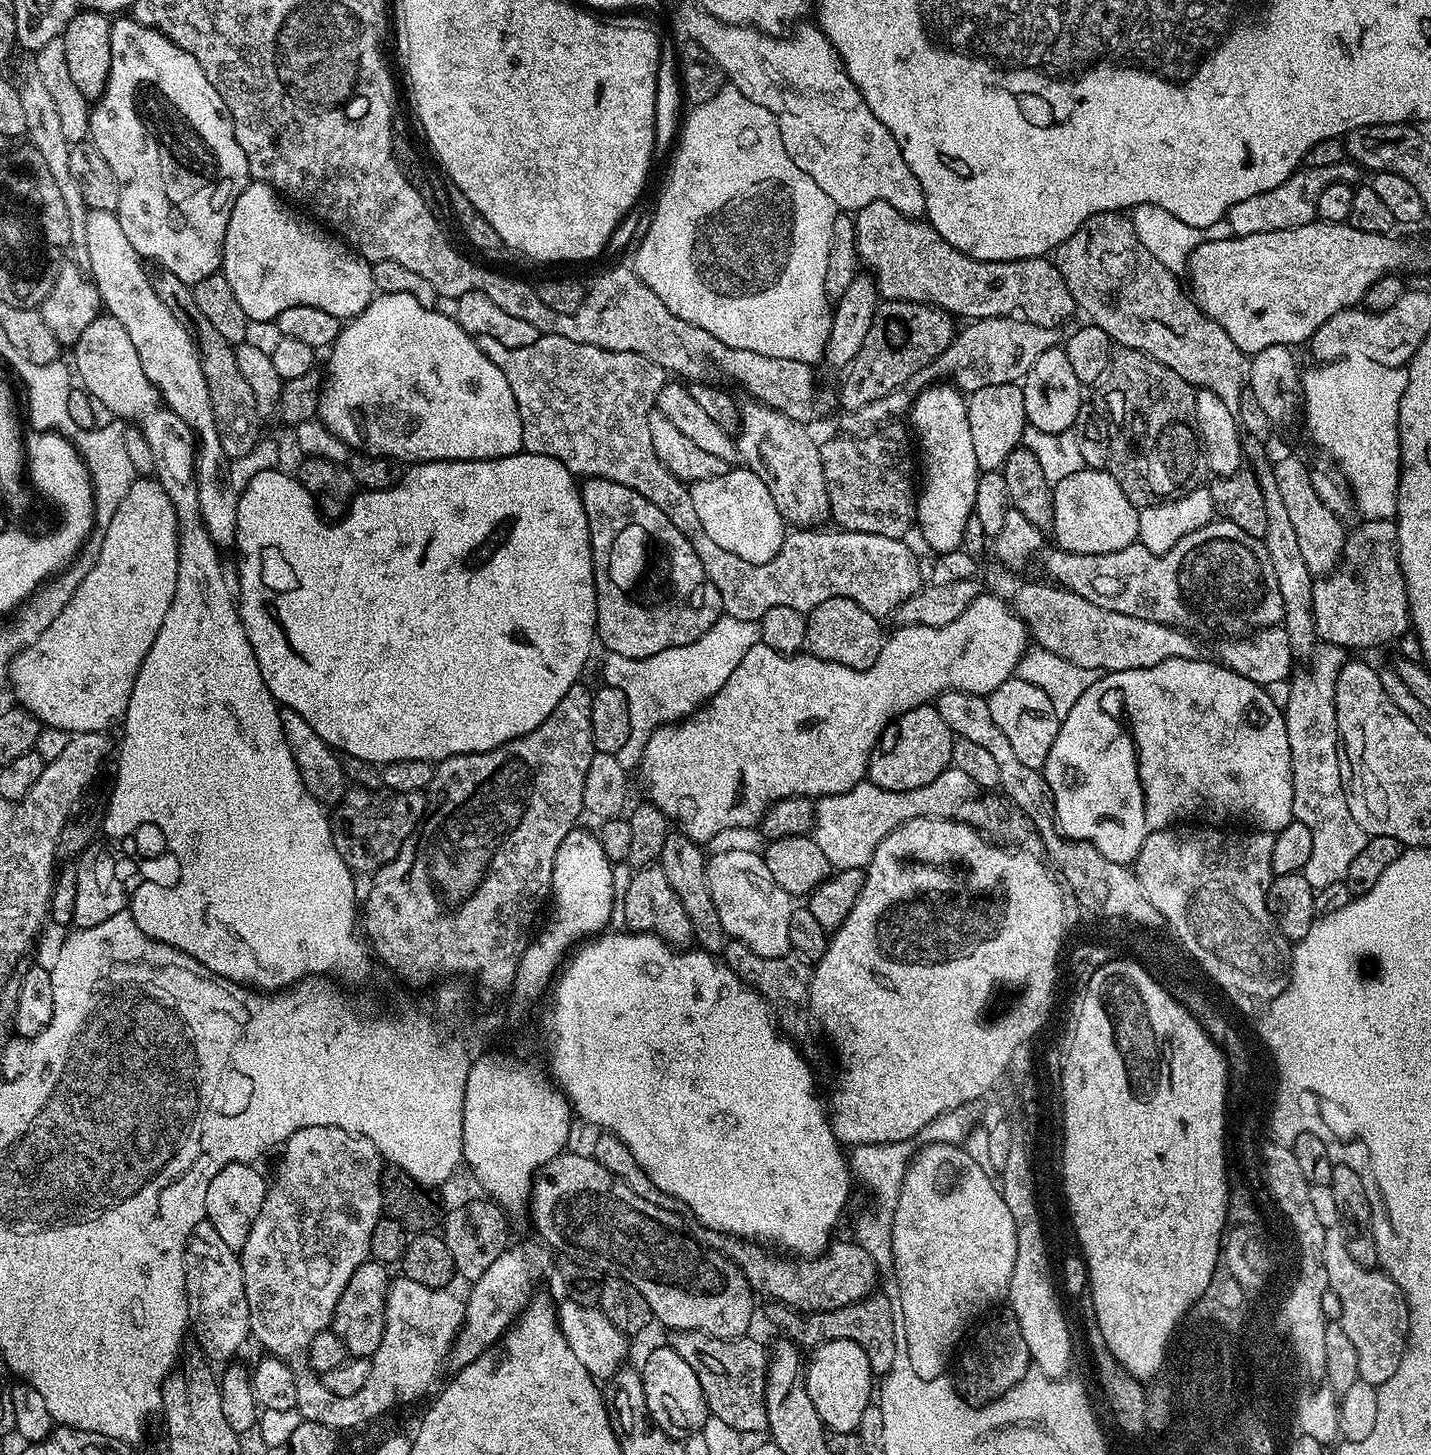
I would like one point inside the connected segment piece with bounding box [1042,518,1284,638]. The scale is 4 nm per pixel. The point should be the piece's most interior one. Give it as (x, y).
(1220, 574)

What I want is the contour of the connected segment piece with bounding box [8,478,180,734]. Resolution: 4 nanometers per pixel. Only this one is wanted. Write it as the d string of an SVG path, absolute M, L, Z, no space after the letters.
M137 478L126 498L114 510L110 526L102 538L98 562L82 586L66 602L66 606L35 642L20 649L8 666L10 689L16 695L15 703L40 719L41 725L58 726L71 732L108 732L119 725L130 706L130 694L138 678L138 670L162 630L166 610L174 602L180 534L176 522L176 508L159 480Z

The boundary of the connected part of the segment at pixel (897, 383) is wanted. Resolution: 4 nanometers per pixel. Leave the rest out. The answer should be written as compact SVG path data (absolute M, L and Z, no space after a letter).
M909 300L883 301L873 315L873 324L862 348L846 368L848 377L840 384L840 404L844 410L857 412L862 406L890 394L895 388L905 387L909 383L908 379L918 375L923 368L925 371L956 339L958 328L952 323L954 320L949 313L932 304L919 304Z

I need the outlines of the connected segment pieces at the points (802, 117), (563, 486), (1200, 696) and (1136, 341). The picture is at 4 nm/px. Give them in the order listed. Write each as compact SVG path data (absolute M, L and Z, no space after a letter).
M693 6L684 12L684 32L691 43L706 50L706 54L718 62L731 87L742 90L750 102L766 106L766 110L776 116L780 123L782 146L786 146L790 162L794 162L802 174L810 174L817 186L825 194L830 194L837 209L855 210L881 200L890 202L890 206L894 206L894 210L903 216L920 218L925 215L924 191L922 186L918 186L918 178L910 174L910 166L906 166L898 150L898 142L894 142L890 130L886 130L886 126L870 114L870 106L866 106L858 86L854 86L846 74L840 55L832 49L832 44L819 26L804 22L795 29L796 36L768 36L757 28L743 24L724 24L703 8Z
M521 450L515 452L513 456L503 456L497 460L435 460L425 464L413 464L403 473L402 478L394 487L373 492L364 490L353 495L347 505L347 507L349 506L348 513L337 524L327 524L320 517L320 512L316 509L315 502L312 501L315 500L313 493L304 489L295 475L288 473L287 476L282 471L272 468L254 474L244 492L239 493L234 548L235 551L240 551L240 592L238 588L240 620L244 624L248 641L254 650L254 658L258 658L258 670L262 674L270 694L276 699L276 703L302 714L302 718L306 718L306 722L310 722L310 726L314 726L314 734L318 734L318 738L322 738L322 742L329 744L333 750L339 750L345 756L360 758L363 762L379 766L408 759L439 762L458 754L494 750L498 746L519 736L530 734L530 730L542 726L542 722L546 722L546 718L555 710L558 702L562 702L566 690L573 688L583 677L580 675L583 674L584 663L587 662L588 655L592 652L592 643L595 645L598 640L596 635L596 587L592 573L590 530L586 522L586 510L582 506L582 498L580 497L580 484L577 477L573 476L572 471L562 461Z
M1166 658L1158 662L1158 666L1150 666L1142 670L1122 670L1101 675L1074 702L1070 714L1062 717L1058 738L1054 738L1054 746L1050 746L1050 754L1042 769L1046 782L1052 791L1052 800L1056 803L1056 822L1069 840L1085 840L1095 846L1099 852L1106 854L1110 862L1130 865L1142 850L1146 838L1163 828L1179 825L1181 822L1207 822L1212 826L1220 826L1223 820L1245 820L1245 825L1254 826L1255 831L1277 833L1294 819L1294 786L1292 785L1292 763L1290 762L1290 742L1286 738L1286 722L1283 711L1266 694L1264 685L1250 682L1250 678L1242 678L1234 670L1230 670L1215 659L1191 660L1190 658Z
M1099 212L1086 218L1086 222L1082 222L1082 226L1078 226L1078 230L1074 230L1074 234L1070 234L1070 238L1063 240L1056 248L1054 263L1060 269L1070 294L1076 299L1077 309L1081 313L1085 312L1088 315L1085 317L1091 323L1106 330L1113 345L1144 352L1150 358L1162 362L1162 366L1174 370L1174 374L1178 374L1193 388L1210 390L1218 394L1226 406L1233 410L1239 409L1249 383L1246 353L1230 342L1230 334L1226 334L1226 330L1222 330L1216 320L1201 312L1185 285L1176 281L1179 280L1177 273L1162 266L1162 262L1158 262L1158 258L1154 258L1154 254L1150 254L1142 242L1138 242L1138 234L1134 234L1134 226L1127 215Z

